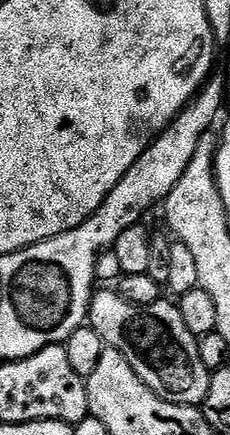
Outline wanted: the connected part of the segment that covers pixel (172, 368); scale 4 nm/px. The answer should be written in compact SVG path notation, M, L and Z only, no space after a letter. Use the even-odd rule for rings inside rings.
M100 290L92 296L87 322L102 337L104 346L122 353L130 369L158 397L168 403L199 408L210 389L212 376L202 365L202 357L198 357L198 336L186 329L179 306L167 301L134 305L121 297L119 290Z

